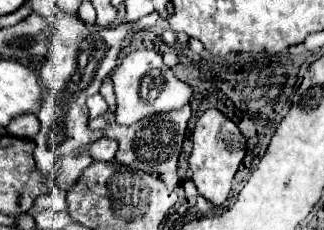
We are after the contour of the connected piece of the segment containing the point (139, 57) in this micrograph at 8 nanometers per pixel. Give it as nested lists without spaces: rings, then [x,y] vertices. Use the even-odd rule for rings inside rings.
[[[132,50],[112,72],[114,90],[116,90],[116,122],[130,126],[142,118],[152,116],[154,112],[178,110],[192,98],[192,88],[178,80],[172,70],[162,62],[162,56],[154,50]]]

